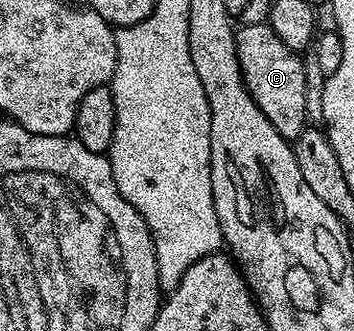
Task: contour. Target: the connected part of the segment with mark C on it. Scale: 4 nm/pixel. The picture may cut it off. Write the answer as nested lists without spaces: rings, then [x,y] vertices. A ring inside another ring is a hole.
[[[268,23],[255,26],[241,25],[236,30],[237,58],[245,86],[251,91],[259,111],[271,119],[271,127],[288,142],[294,141],[307,127],[305,108],[309,105],[309,89],[305,86],[305,65],[298,54],[287,47],[271,31]]]

